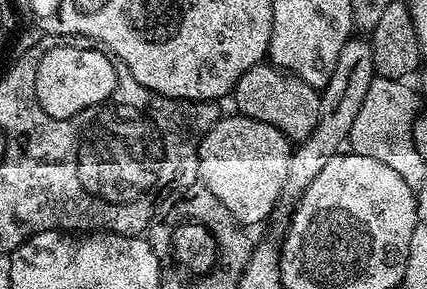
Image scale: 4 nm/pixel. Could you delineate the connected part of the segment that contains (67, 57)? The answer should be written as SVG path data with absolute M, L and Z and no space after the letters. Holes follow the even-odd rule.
M59 44L42 56L36 72L36 96L41 109L49 117L62 120L67 116L75 116L80 110L95 104L95 101L102 103L114 93L119 78L117 67L107 53L95 49ZM90 75L96 75L95 99L89 87Z

